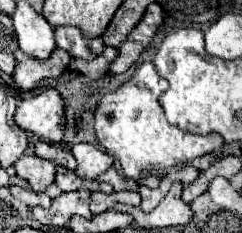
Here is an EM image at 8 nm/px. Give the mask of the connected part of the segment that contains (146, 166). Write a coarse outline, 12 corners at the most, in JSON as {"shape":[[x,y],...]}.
{"shape":[[152,62],[106,94],[96,136],[128,178],[224,144],[168,124]]}

